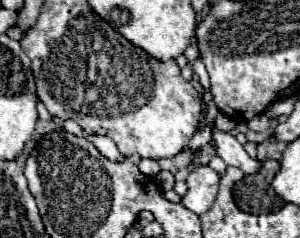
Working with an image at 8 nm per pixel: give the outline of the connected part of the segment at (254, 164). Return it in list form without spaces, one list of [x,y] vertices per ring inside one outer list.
[[[213,130],[213,140],[217,142],[217,156],[221,156],[225,160],[227,166],[235,166],[239,170],[243,170],[245,174],[257,174],[261,168],[261,162],[257,158],[251,158],[245,148],[235,140],[235,136],[221,132],[221,130]]]

